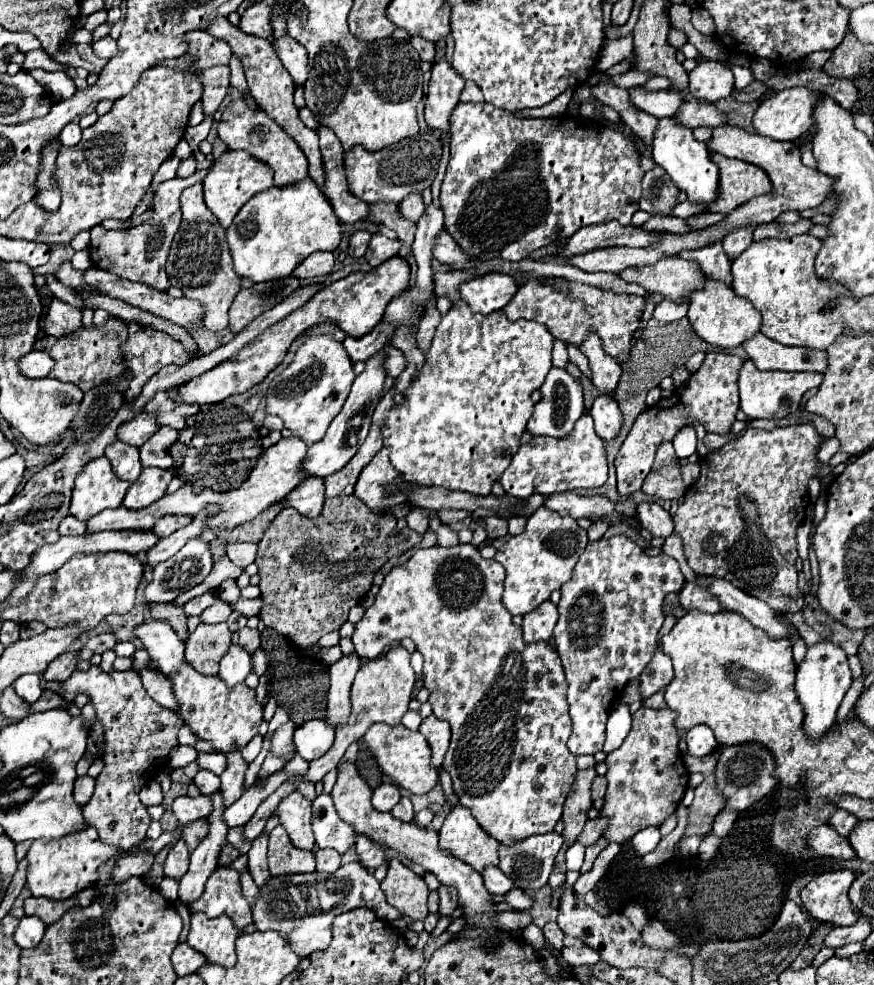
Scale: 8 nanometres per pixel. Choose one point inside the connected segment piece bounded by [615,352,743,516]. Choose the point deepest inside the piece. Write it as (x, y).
(711, 396)

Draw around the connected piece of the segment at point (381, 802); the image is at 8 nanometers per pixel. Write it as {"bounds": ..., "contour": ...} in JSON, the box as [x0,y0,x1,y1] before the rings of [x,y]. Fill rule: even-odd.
{"bounds":[373,784,399,812],"contour":[[[381,784],[373,790],[373,806],[381,812],[391,812],[391,808],[399,802],[399,786],[397,784]]]}

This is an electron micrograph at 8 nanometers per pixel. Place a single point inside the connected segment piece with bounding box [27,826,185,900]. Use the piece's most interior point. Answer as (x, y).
(58, 869)

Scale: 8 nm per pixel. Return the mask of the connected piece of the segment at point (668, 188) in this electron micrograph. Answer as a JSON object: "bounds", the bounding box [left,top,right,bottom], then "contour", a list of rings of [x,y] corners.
{"bounds":[639,166,679,216],"contour":[[[657,166],[643,178],[643,194],[639,208],[651,216],[669,216],[671,210],[677,206],[677,196],[679,188],[673,184],[673,180],[669,180],[667,172],[661,166]]]}

